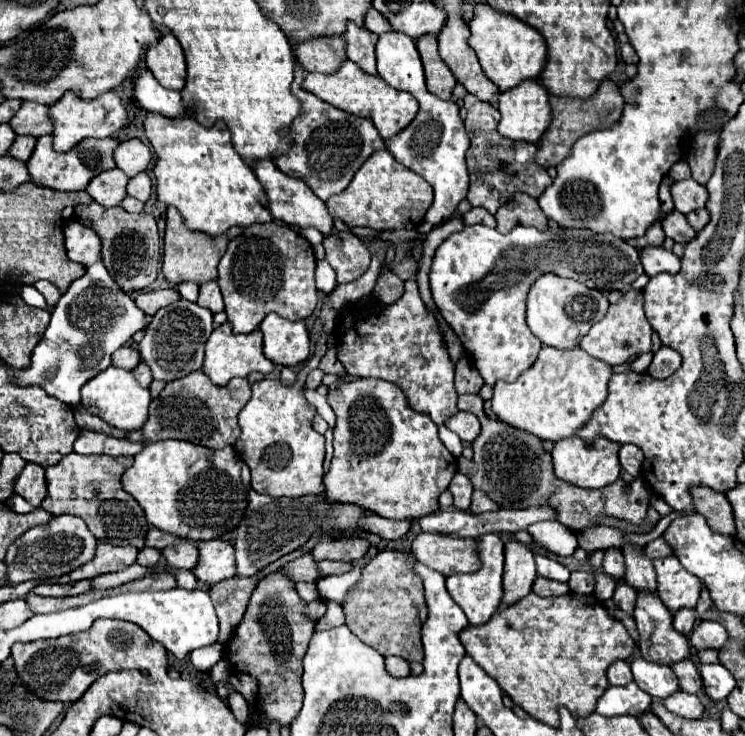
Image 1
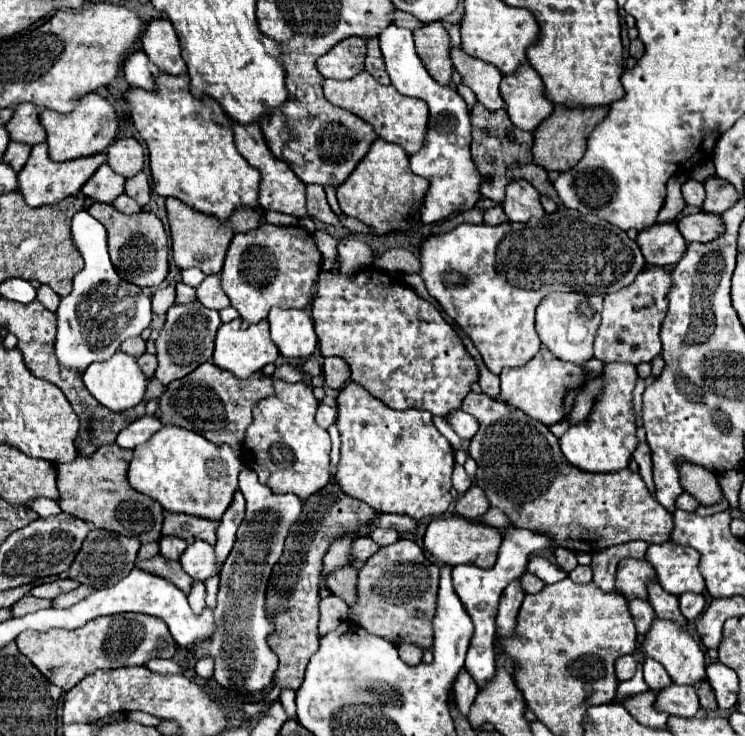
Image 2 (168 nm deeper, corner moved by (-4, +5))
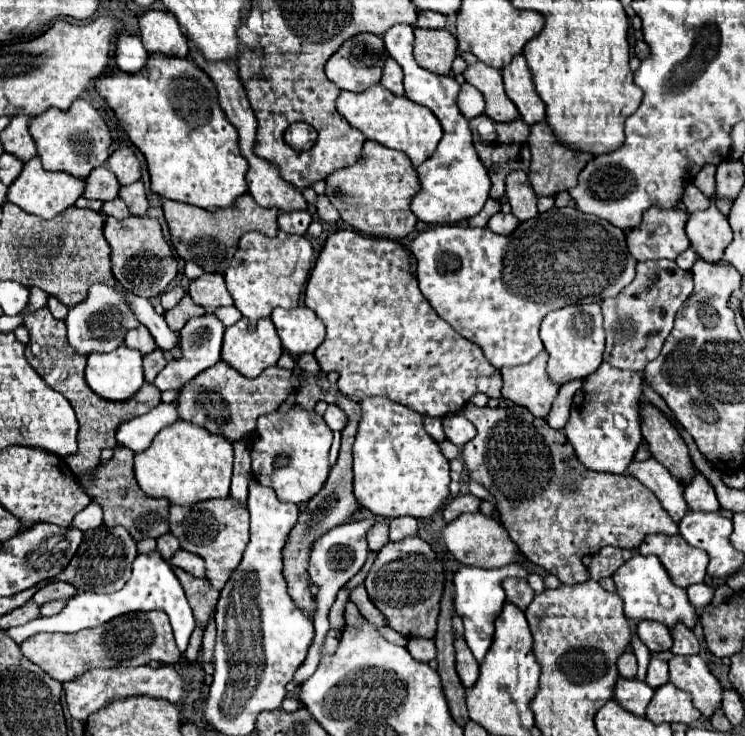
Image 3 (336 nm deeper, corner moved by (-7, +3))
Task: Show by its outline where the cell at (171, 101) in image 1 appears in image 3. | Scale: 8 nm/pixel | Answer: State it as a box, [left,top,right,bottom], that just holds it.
[115,32,149,74]

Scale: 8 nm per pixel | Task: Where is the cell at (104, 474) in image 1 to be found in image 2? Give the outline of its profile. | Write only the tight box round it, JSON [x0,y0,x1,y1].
[58,444,164,544]

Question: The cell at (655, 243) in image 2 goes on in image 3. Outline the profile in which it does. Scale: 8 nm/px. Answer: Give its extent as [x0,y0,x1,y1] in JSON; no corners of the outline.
[627,206,691,262]

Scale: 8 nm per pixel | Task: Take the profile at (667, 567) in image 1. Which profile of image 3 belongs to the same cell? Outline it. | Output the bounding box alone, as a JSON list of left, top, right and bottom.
[637,534,707,588]

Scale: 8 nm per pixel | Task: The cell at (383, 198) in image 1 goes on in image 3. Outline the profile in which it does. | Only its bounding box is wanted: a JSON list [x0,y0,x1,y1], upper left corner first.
[325,140,419,240]

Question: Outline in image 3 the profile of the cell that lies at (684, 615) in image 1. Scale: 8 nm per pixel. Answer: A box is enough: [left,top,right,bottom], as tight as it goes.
[687,582,715,610]

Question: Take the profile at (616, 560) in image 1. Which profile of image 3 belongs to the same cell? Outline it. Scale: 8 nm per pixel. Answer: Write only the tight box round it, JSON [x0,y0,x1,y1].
[613,552,697,628]

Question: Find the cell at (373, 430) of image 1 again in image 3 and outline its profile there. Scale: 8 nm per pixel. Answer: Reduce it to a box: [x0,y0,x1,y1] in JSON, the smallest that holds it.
[353,398,449,518]

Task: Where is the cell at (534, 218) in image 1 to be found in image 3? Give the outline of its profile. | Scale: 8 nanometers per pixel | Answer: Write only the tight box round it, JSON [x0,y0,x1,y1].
[505,170,537,222]

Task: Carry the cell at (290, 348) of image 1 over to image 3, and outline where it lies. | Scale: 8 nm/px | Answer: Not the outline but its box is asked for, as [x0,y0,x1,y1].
[271,306,325,356]

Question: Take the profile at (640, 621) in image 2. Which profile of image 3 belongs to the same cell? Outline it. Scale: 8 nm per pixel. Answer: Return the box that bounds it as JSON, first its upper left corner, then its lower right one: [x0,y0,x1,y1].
[637,620,673,652]

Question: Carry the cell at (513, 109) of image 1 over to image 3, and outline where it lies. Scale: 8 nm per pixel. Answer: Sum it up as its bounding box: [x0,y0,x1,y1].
[501,54,545,126]

